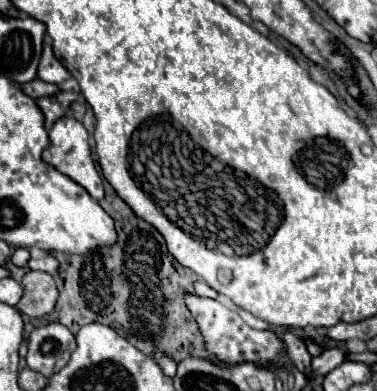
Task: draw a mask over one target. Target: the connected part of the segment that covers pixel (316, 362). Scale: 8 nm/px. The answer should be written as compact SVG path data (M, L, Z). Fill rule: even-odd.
M331 347L325 349L319 357L313 359L313 375L327 375L329 371L333 371L337 365L341 365L343 361L347 361L347 349L343 347Z

